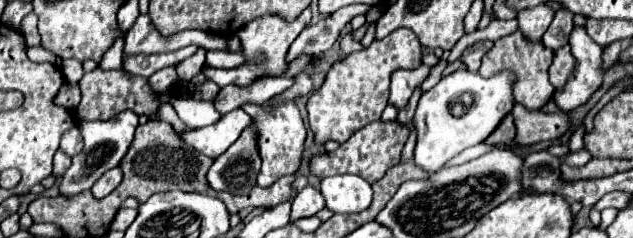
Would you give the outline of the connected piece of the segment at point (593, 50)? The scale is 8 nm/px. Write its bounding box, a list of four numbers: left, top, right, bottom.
[554,26,602,112]

